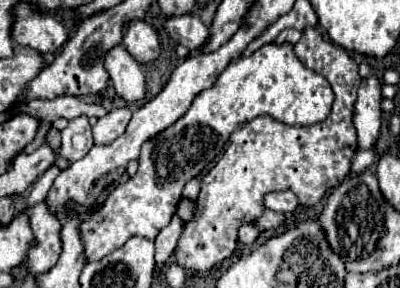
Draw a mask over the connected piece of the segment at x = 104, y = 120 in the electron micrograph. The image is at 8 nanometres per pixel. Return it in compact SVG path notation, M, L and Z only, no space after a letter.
M121 107L121 109L109 111L105 117L101 117L93 125L95 143L97 145L107 145L107 143L115 141L119 135L125 133L129 121L131 121L131 109L129 107Z

